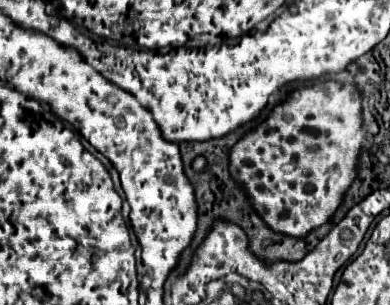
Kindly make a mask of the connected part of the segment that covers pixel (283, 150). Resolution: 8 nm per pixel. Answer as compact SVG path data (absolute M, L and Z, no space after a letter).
M324 82L306 86L292 92L282 106L274 108L258 130L246 134L230 150L230 174L246 188L254 208L272 230L288 236L306 236L336 212L346 186L350 186L356 176L356 162L364 140L366 132L362 130L360 94L354 84Z

